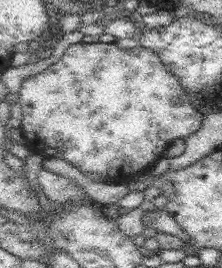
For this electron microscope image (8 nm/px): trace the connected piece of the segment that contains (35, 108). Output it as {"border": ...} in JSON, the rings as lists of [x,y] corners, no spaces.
{"border":[[[114,41],[111,43],[83,43],[72,44],[66,50],[64,56],[58,62],[52,64],[46,71],[38,75],[29,77],[23,85],[21,91],[21,105],[24,110],[22,128],[19,137],[26,142],[29,148],[36,154],[42,154],[45,157],[58,157],[58,159],[66,160],[77,167],[90,180],[99,182],[100,178],[104,182],[111,183],[128,183],[136,180],[144,173],[150,172],[165,153],[172,147],[177,140],[187,140],[191,136],[202,130],[205,123],[205,115],[194,107],[192,96],[188,95],[187,89],[184,87],[182,80],[170,69],[166,68],[163,57],[155,50],[144,45],[138,47],[129,47],[126,43]]]}

